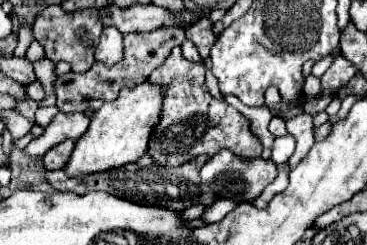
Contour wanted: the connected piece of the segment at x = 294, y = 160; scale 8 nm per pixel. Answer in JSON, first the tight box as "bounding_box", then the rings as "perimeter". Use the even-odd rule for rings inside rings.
{"bounding_box":[286,112,314,169],"perimeter":[[[304,112],[301,115],[292,117],[292,119],[286,121],[286,129],[296,139],[296,151],[290,157],[290,161],[288,161],[290,169],[294,169],[304,159],[304,155],[312,149],[312,145],[314,145],[312,116]]]}

